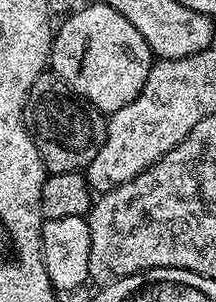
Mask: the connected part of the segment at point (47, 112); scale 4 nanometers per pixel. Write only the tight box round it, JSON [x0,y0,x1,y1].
[26,71,107,174]

